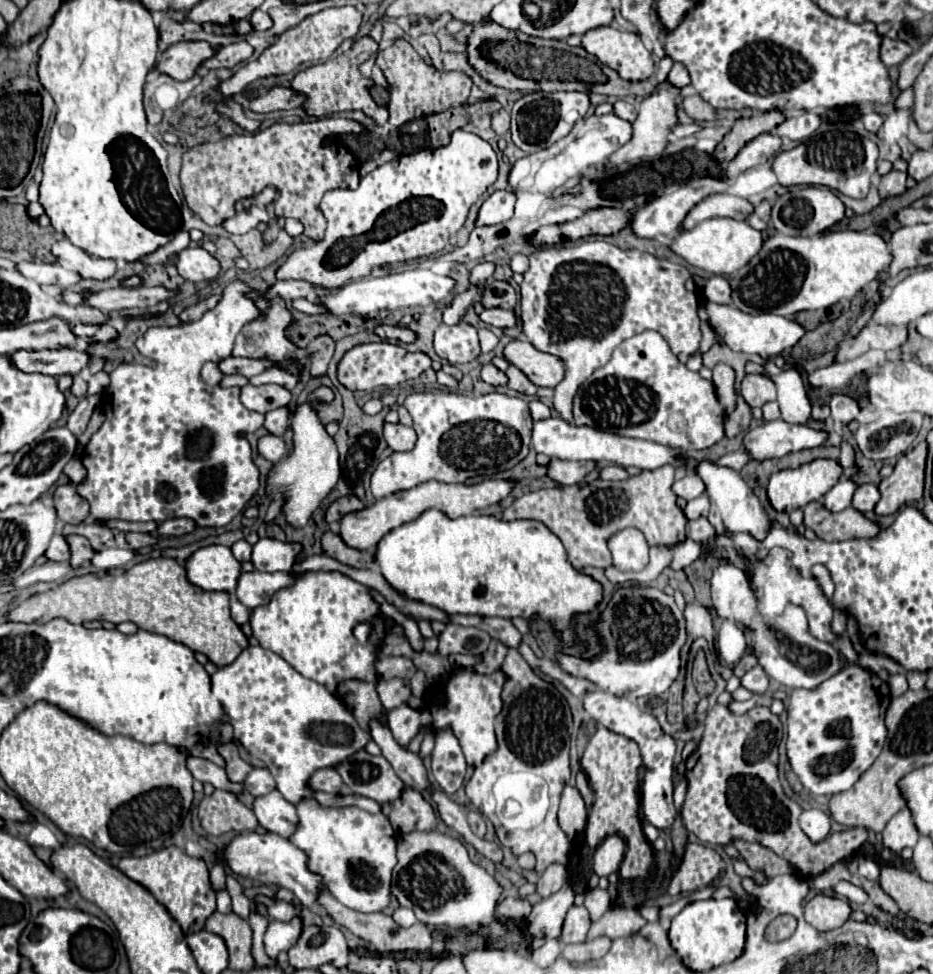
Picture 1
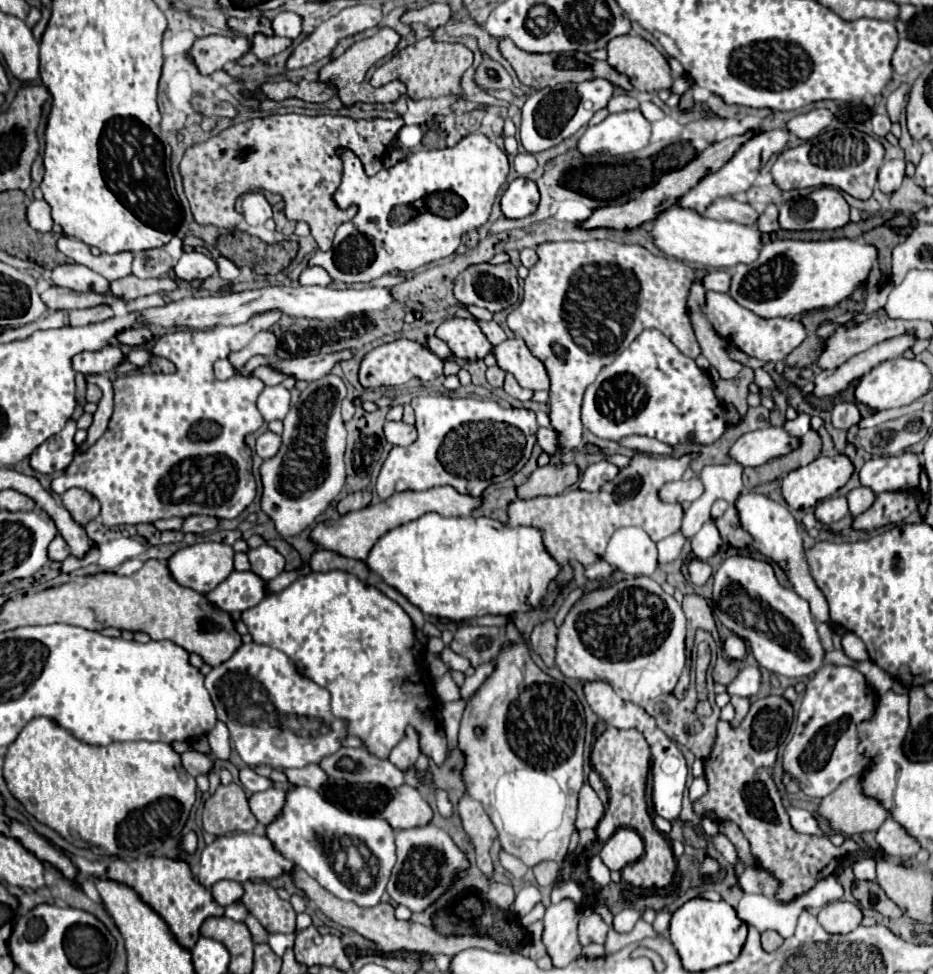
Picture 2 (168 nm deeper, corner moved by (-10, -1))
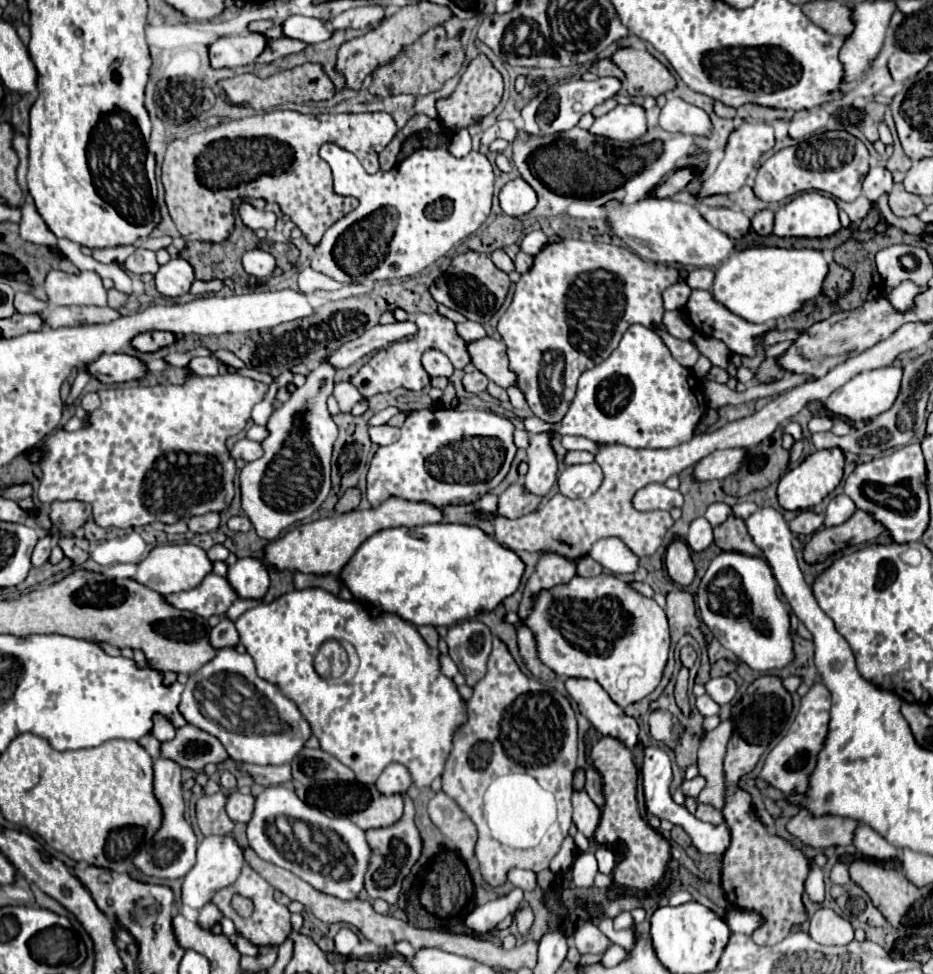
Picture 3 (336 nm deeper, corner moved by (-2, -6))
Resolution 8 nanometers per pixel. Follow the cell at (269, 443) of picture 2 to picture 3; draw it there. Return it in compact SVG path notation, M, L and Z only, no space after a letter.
M242 438L234 444L234 448L230 450L230 454L234 458L242 458L246 462L252 462L252 460L258 460L264 450L262 450L262 444L260 442L254 442L254 440L248 440L248 438Z

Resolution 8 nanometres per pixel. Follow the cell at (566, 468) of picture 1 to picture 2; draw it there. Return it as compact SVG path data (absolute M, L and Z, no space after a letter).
M574 463L570 465L560 465L556 467L546 465L538 467L526 483L516 487L516 495L520 499L532 499L532 497L542 497L542 495L558 495L564 489L576 485L580 481L580 471L576 469Z

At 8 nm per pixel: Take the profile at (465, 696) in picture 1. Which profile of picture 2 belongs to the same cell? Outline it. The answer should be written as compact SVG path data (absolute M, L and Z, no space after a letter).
M412 727L406 729L406 737L392 749L390 753L390 763L396 765L400 771L404 769L410 769L414 767L416 759L420 755L420 749L418 749L418 735Z

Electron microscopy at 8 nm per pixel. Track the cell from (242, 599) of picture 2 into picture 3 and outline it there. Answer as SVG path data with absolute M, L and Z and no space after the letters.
M208 574L208 578L204 578L204 582L196 590L170 594L166 598L174 606L180 606L180 610L190 610L202 618L210 618L214 614L224 616L232 602L238 600L238 594L224 576Z

